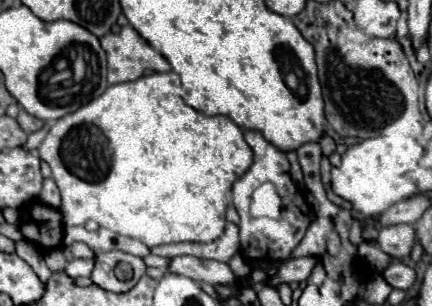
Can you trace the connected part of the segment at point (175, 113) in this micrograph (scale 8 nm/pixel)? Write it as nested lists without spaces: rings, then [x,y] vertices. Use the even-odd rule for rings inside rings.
[[[154,73],[154,75],[146,75],[140,77],[136,81],[130,83],[118,83],[118,85],[110,85],[100,97],[92,99],[88,105],[80,107],[74,113],[64,115],[62,119],[58,119],[46,139],[42,141],[40,149],[38,149],[38,157],[42,159],[41,173],[44,178],[51,176],[56,181],[60,193],[62,193],[62,205],[58,207],[60,213],[64,215],[64,225],[84,225],[86,221],[96,221],[98,225],[116,231],[124,237],[132,237],[142,241],[146,247],[156,247],[156,245],[164,245],[164,243],[180,243],[180,241],[194,241],[194,243],[210,243],[214,239],[218,239],[224,233],[224,225],[226,225],[226,207],[230,203],[230,189],[232,183],[252,165],[252,149],[248,147],[248,143],[244,141],[244,133],[242,129],[232,123],[228,117],[222,115],[202,115],[198,111],[194,111],[192,107],[188,107],[182,99],[176,97],[176,87],[178,87],[178,75],[176,73]]]

